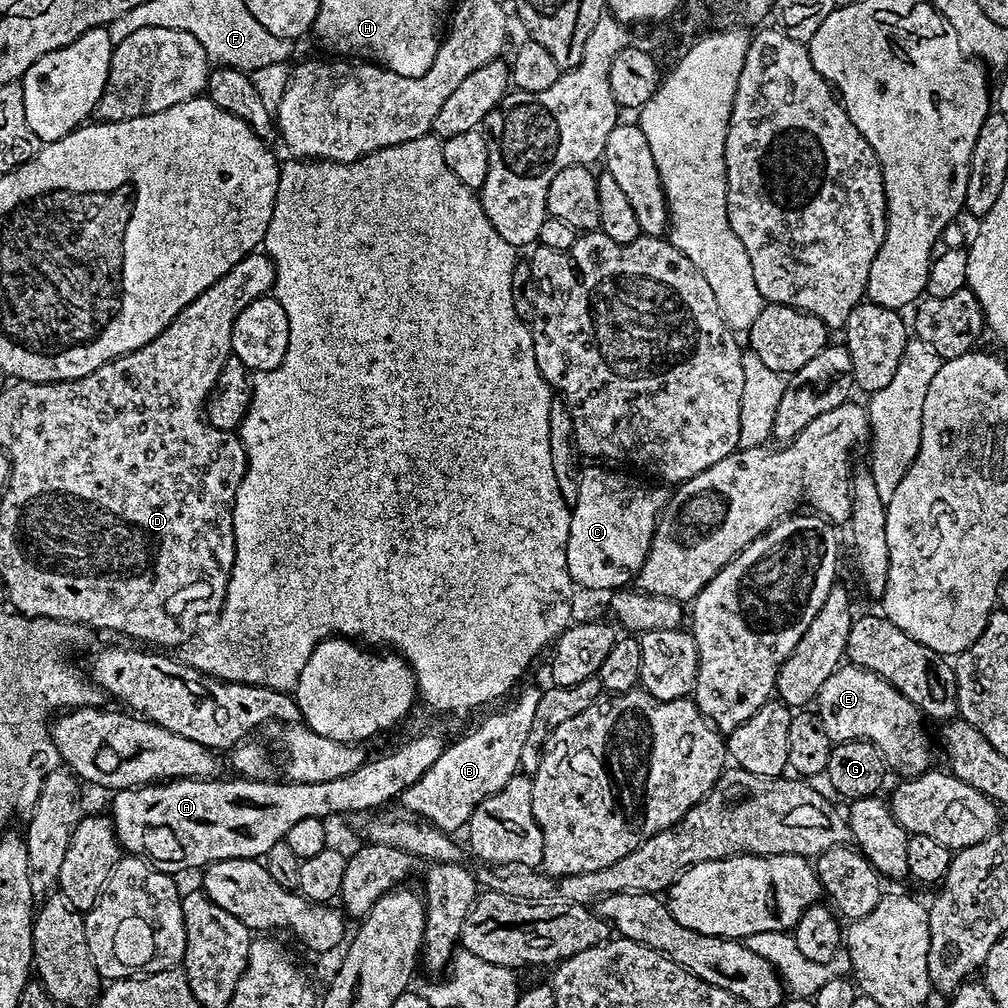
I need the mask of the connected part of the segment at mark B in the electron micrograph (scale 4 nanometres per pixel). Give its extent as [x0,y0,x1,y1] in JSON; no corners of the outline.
[398,688,541,834]

